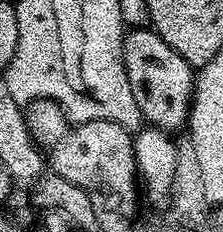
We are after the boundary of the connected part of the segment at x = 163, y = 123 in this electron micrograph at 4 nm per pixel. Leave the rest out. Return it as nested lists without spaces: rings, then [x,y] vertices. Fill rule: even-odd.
[[[148,26],[145,28],[131,28],[123,38],[123,61],[125,70],[129,74],[129,90],[133,90],[133,98],[137,106],[143,111],[144,121],[152,128],[160,128],[165,133],[175,134],[178,128],[186,129],[191,119],[191,99],[195,97],[195,78],[191,64],[169,46],[169,42],[155,33],[155,29]]]

